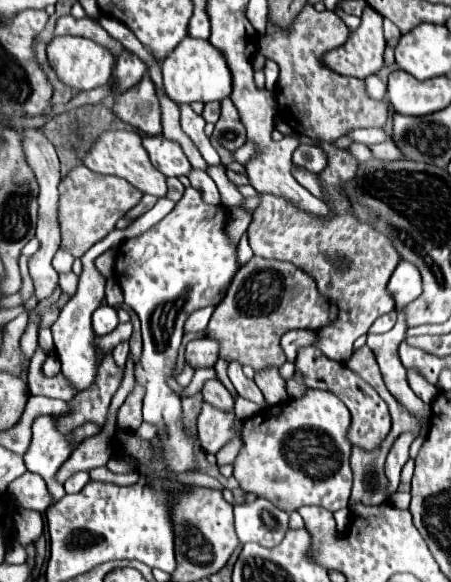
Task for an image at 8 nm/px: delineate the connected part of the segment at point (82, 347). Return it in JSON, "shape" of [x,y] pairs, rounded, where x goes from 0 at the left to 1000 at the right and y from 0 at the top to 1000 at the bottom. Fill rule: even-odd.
{"shape":[[[370,338],[353,342],[348,352],[344,352],[335,363],[326,363],[322,369],[313,369],[313,380],[299,380],[286,393],[273,393],[273,397],[255,393],[255,397],[246,397],[228,414],[220,414],[215,421],[206,421],[206,424],[180,442],[180,448],[184,448],[184,469],[180,469],[180,476],[175,476],[171,507],[153,514],[153,521],[149,521],[149,524],[135,531],[135,538],[131,538],[131,548],[113,558],[122,610],[126,610],[126,617],[135,620],[135,637],[153,648],[153,655],[171,665],[171,672],[193,668],[193,665],[206,658],[206,651],[211,651],[211,644],[215,644],[215,634],[220,634],[220,620],[215,620],[211,593],[206,593],[211,572],[206,572],[206,565],[202,565],[202,538],[220,527],[224,514],[233,510],[233,476],[211,462],[211,452],[206,452],[211,442],[215,442],[220,435],[233,435],[242,424],[264,421],[264,418],[273,414],[273,407],[286,411],[286,407],[299,407],[299,404],[322,400],[326,393],[335,393],[335,390],[344,387],[344,380],[357,380],[384,356],[388,356],[388,349],[384,349],[379,342],[370,342]]]}

